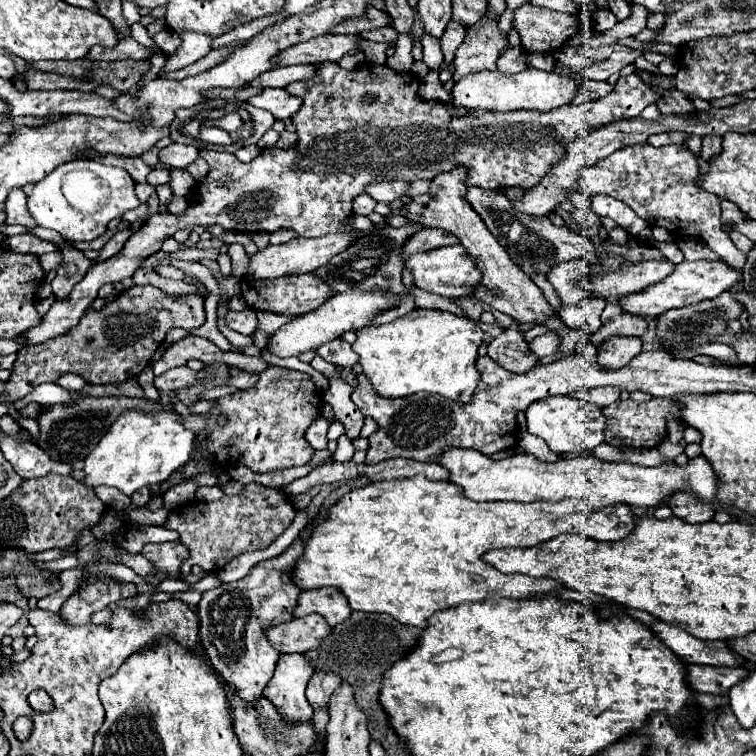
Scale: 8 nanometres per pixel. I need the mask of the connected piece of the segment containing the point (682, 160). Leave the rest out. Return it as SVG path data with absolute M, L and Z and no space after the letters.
M650 144L644 146L626 146L608 158L600 160L594 166L582 168L580 172L580 190L588 196L608 194L624 204L628 204L642 220L652 226L662 226L676 240L682 238L698 238L708 244L720 258L724 258L730 266L742 268L746 256L732 244L730 236L722 230L720 222L720 198L704 192L698 184L700 178L700 156L694 154L688 146L660 146L654 148Z

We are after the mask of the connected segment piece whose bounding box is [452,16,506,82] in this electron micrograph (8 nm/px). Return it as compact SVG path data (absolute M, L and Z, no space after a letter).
M484 16L478 24L468 28L462 46L454 56L454 82L468 74L496 70L496 60L500 50L506 46L506 36L498 30L496 20Z

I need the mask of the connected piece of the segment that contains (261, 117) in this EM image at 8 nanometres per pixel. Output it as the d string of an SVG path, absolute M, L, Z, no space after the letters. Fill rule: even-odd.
M246 104L248 106L248 114L250 114L250 118L252 118L252 124L256 126L256 140L258 138L262 138L262 134L266 132L266 130L270 130L270 126L274 124L274 116L270 114L270 112L266 112L266 110L258 110L258 108L254 108L252 104Z

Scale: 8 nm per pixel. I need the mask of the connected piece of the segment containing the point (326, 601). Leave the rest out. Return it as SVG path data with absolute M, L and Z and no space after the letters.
M338 588L304 590L298 598L298 606L294 610L294 616L302 618L312 612L322 614L330 626L336 626L352 614L352 606L348 604L348 598Z

